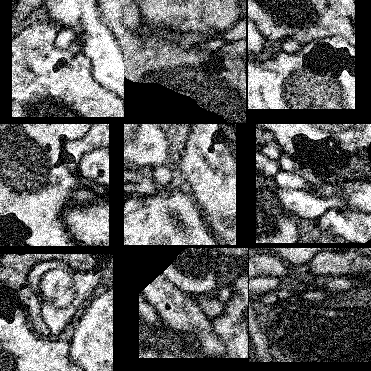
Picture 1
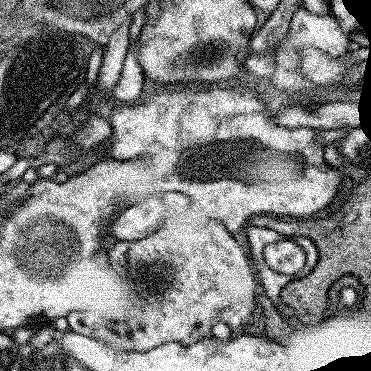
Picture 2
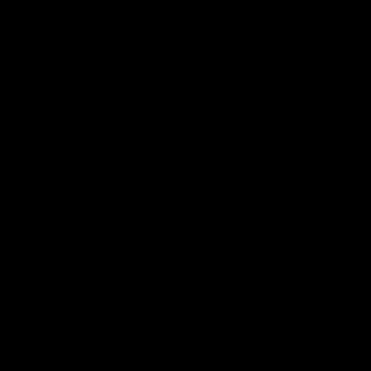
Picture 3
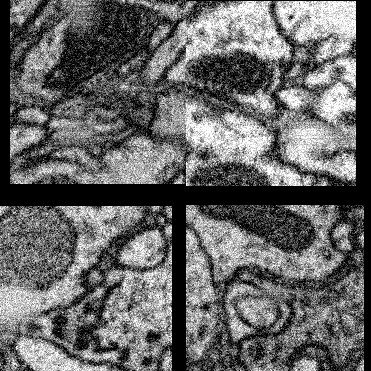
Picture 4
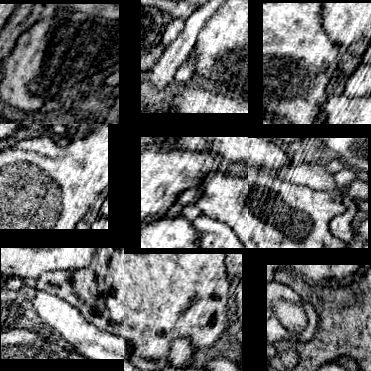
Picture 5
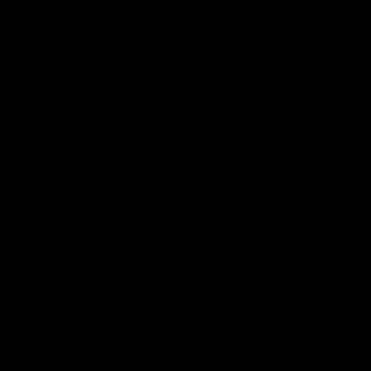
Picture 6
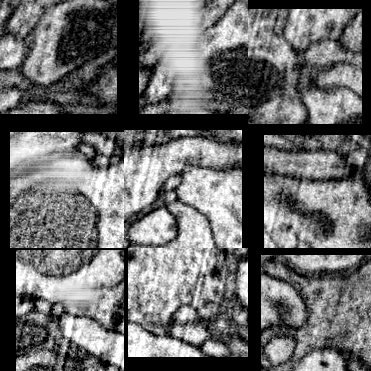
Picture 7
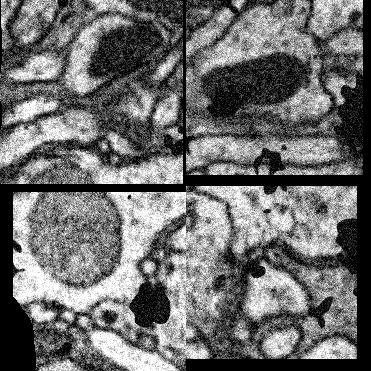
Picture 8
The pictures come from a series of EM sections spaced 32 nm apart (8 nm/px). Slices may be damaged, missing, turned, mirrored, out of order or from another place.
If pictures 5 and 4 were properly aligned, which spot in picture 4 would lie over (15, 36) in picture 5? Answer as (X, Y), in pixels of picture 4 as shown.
(41, 31)

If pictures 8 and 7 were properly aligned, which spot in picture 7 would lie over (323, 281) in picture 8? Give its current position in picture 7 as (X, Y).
(319, 293)

